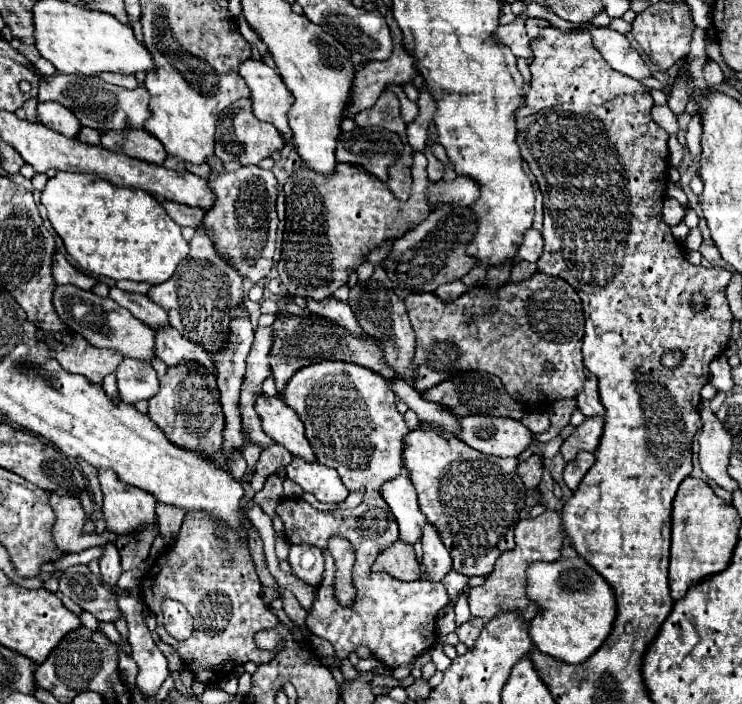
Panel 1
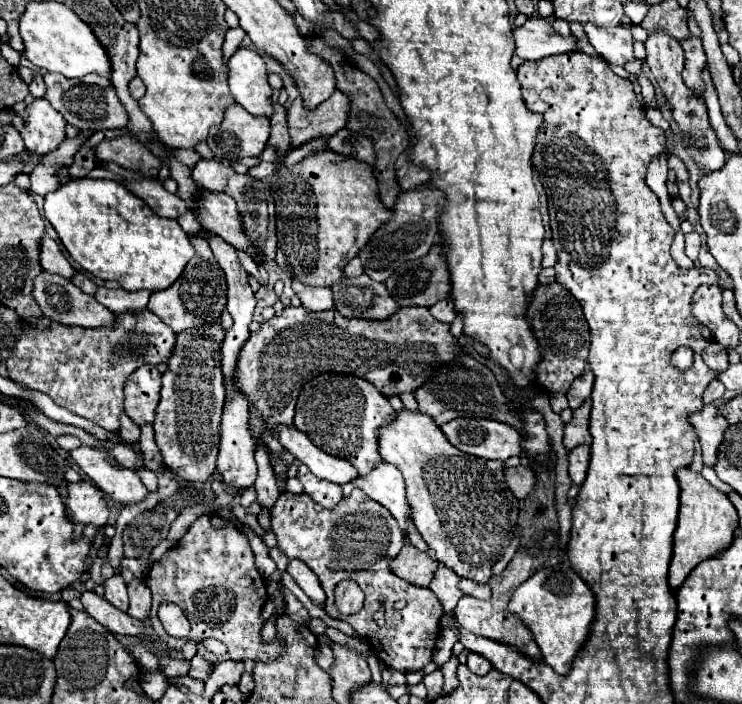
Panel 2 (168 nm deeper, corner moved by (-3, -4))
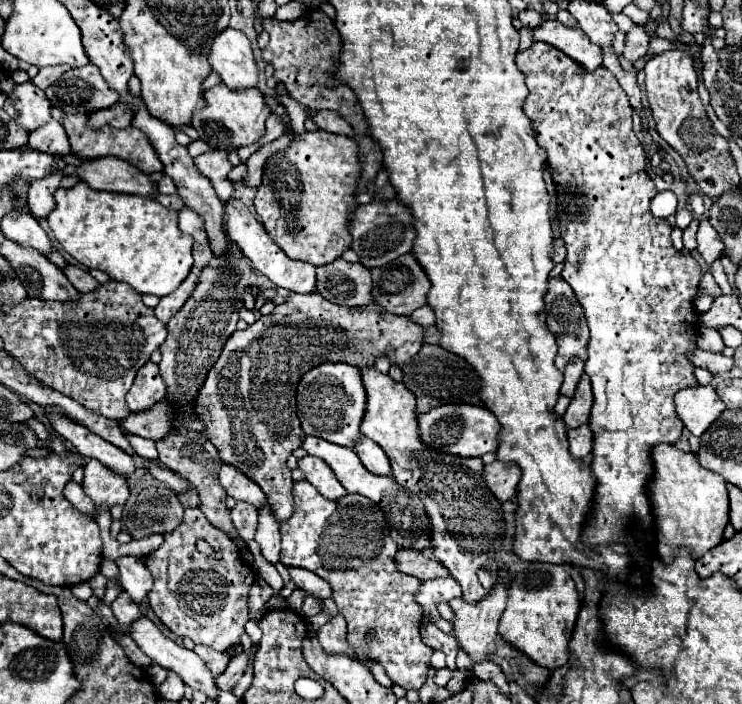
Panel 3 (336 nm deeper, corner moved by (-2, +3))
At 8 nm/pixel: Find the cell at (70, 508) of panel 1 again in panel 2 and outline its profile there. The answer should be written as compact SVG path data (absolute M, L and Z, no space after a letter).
M90 480L68 484L68 492L68 508L72 510L76 522L80 522L82 526L96 524L98 528L102 528L108 522L110 510L106 496Z

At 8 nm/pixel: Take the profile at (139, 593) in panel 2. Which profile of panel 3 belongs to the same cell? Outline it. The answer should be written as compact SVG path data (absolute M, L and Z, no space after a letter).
M121 557L117 561L117 567L121 573L123 589L131 595L131 599L135 603L141 603L153 587L151 573L145 569L145 565L139 557Z

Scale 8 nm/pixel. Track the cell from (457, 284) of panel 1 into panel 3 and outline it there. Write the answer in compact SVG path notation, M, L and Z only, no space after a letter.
M425 305L425 307L415 309L415 313L411 313L411 319L415 319L415 323L419 323L419 325L429 327L435 323L435 311L433 311L433 307Z

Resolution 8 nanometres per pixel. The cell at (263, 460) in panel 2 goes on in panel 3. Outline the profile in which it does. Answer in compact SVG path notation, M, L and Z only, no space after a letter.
M267 501L257 513L259 523L255 531L255 541L259 543L263 557L275 565L279 561L279 519L273 515L271 505Z

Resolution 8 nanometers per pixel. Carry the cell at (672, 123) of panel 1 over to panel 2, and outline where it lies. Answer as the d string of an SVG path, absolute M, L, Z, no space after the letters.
M638 72L638 74L636 74L636 78L638 78L638 84L642 86L642 98L644 98L644 102L648 102L648 104L652 104L652 106L656 108L654 86L652 86L652 84L650 84L650 80L644 76L644 72Z

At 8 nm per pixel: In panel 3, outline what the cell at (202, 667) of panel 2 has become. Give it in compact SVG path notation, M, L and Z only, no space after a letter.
M195 645L193 651L207 663L209 671L211 671L215 677L225 671L225 667L227 667L227 663L229 663L229 659L231 659L229 653L219 653L219 651L207 649L207 647L203 647L203 645Z

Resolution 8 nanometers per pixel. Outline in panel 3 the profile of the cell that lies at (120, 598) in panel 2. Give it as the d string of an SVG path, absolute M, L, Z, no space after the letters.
M121 591L117 595L117 599L111 603L111 609L113 609L113 613L115 613L115 617L117 617L119 625L121 625L121 631L125 631L125 633L127 633L131 621L135 621L135 617L141 615L137 603L133 603L131 597L127 597L125 591Z

